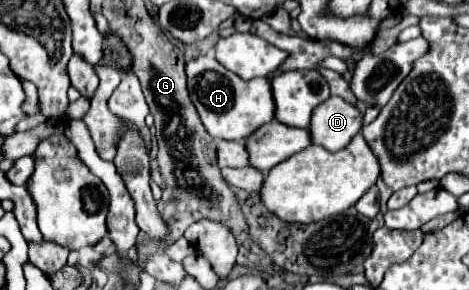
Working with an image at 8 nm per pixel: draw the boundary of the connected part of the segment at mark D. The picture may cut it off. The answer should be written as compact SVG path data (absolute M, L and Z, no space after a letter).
M330 96L312 114L310 134L314 144L330 152L342 150L362 128L362 112L344 98Z

